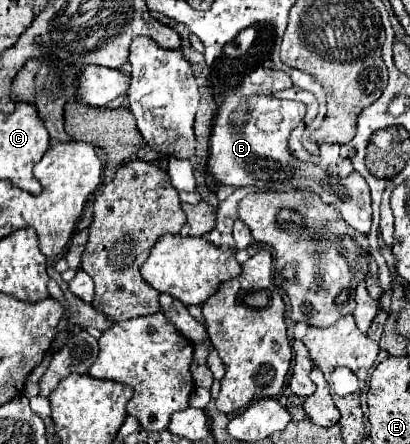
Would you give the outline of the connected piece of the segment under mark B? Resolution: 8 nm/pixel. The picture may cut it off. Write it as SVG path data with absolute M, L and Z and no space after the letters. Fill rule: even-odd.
M229 93L223 99L223 105L213 123L209 161L207 161L209 171L217 177L217 181L233 187L255 185L273 191L289 191L289 189L315 191L321 195L325 203L335 205L335 209L351 227L367 235L371 229L371 195L365 179L355 171L349 177L339 179L321 171L317 165L299 163L291 157L287 149L287 139L291 129L295 129L303 117L305 105L297 101L281 101L275 97L239 99L235 93ZM239 105L245 105L247 113L241 123L235 123L231 115L237 111Z

